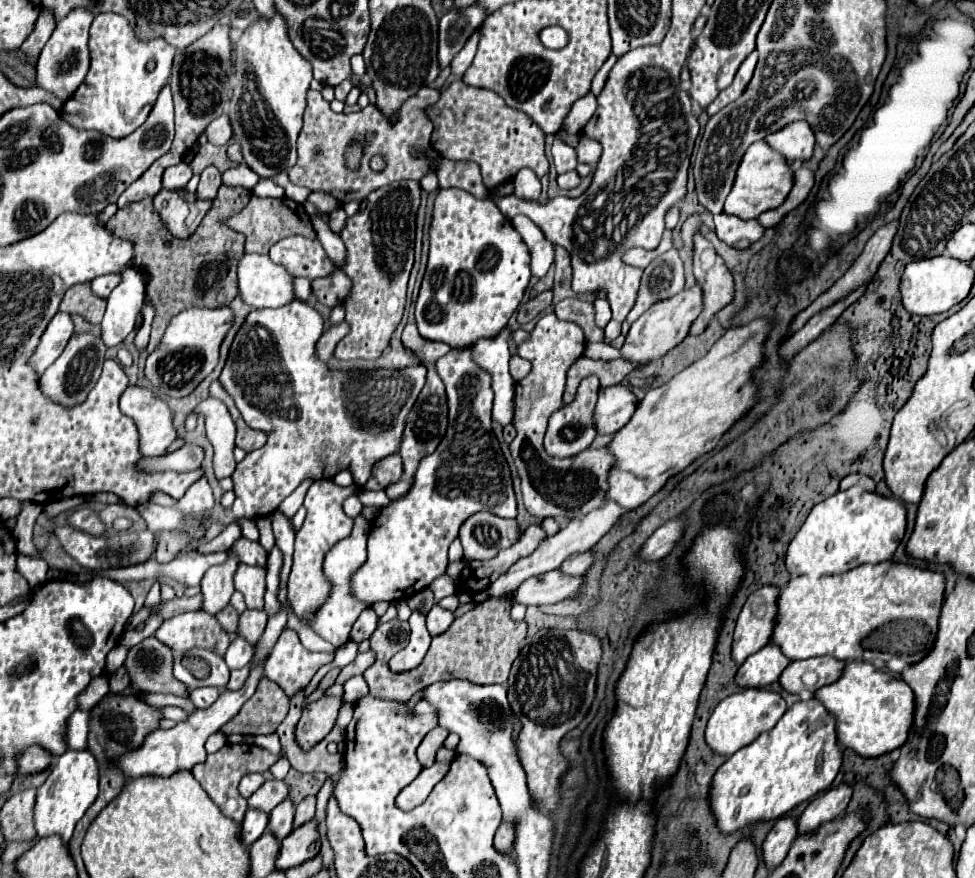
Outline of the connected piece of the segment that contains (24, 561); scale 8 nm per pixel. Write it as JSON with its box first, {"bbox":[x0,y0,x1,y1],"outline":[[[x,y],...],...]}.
{"bbox":[18,555,46,587],"outline":[[[18,555],[18,571],[28,579],[30,587],[38,587],[46,581],[46,561],[42,557]]]}

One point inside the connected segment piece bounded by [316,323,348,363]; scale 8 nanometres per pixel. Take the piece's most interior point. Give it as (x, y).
(325, 347)

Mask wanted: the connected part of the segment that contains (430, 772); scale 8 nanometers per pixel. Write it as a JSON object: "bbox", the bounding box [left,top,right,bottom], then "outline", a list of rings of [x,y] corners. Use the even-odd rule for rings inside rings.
{"bbox":[396,763,448,811],"outline":[[[434,763],[428,769],[422,769],[422,773],[408,787],[400,791],[400,795],[396,797],[396,805],[405,811],[418,807],[428,797],[432,787],[446,775],[446,771],[448,771],[448,765],[440,765],[440,763]]]}

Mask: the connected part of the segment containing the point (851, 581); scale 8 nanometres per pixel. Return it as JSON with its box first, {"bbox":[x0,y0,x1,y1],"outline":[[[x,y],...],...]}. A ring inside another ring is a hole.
{"bbox":[770,561,942,663],"outline":[[[892,561],[860,565],[848,573],[824,575],[820,579],[796,577],[780,589],[770,645],[780,647],[790,661],[830,655],[840,661],[858,659],[890,663],[904,657],[906,663],[916,663],[916,659],[928,653],[936,637],[942,591],[942,573],[912,565],[896,565]],[[884,625],[884,651],[866,649],[864,641]]]}

